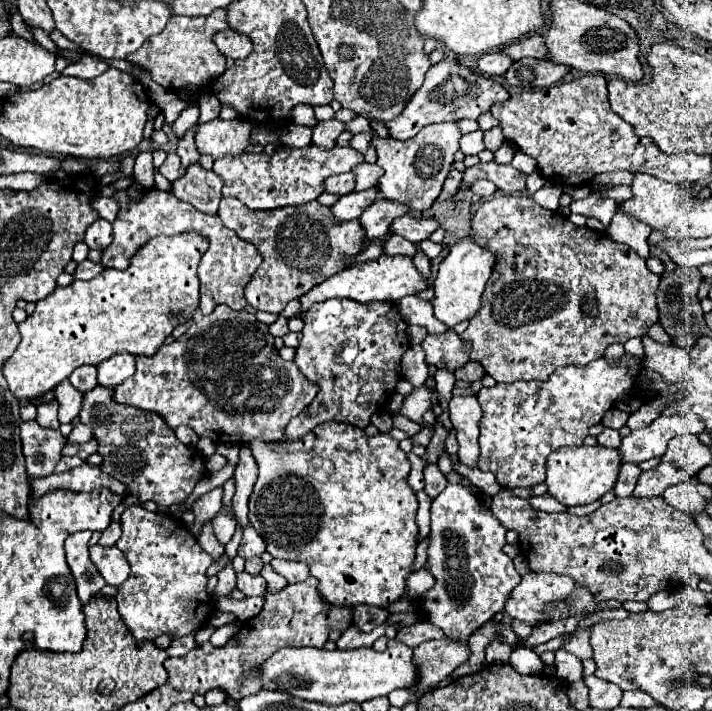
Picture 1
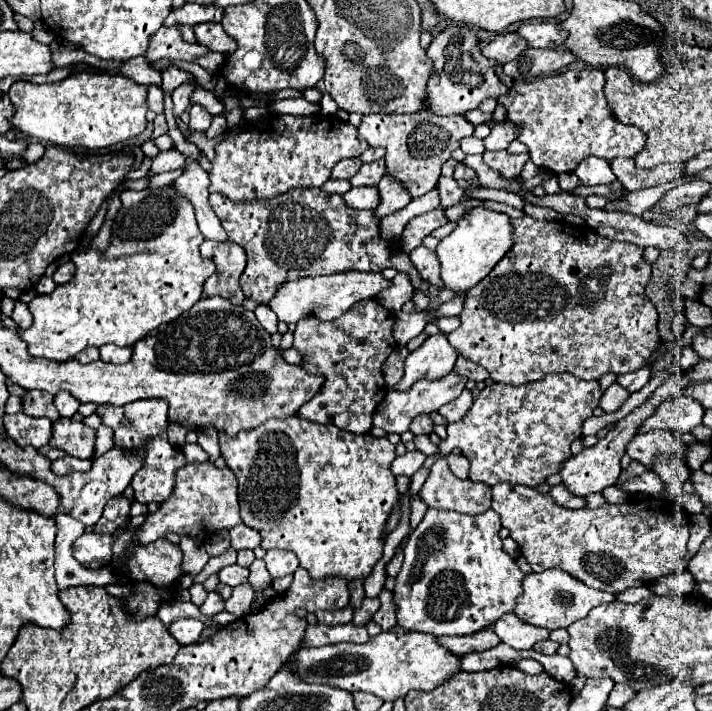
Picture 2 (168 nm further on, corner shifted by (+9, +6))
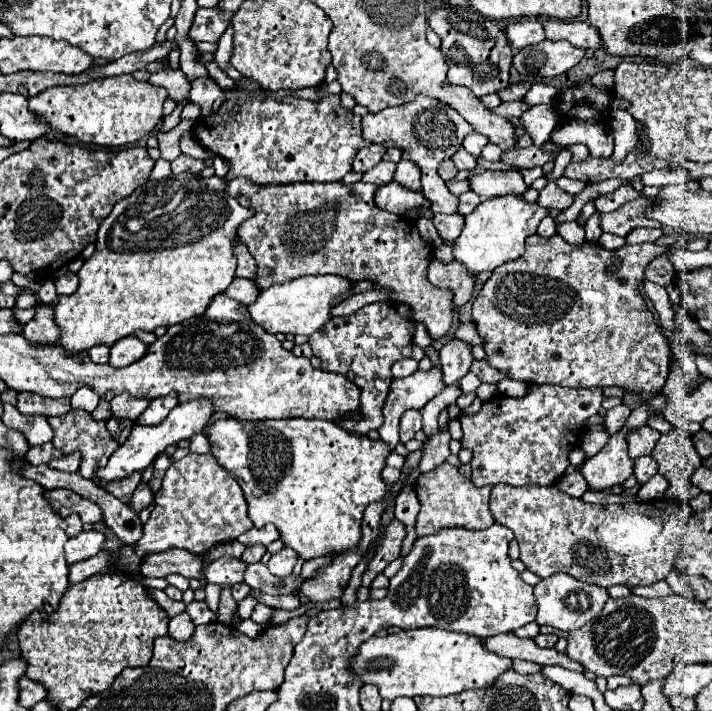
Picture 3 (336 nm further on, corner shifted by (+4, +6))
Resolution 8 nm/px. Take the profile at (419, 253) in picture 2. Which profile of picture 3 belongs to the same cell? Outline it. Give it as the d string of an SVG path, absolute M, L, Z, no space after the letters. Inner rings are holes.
M432 258L432 264L428 266L428 280L432 284L436 284L436 286L450 288L454 292L454 306L460 308L460 306L464 306L472 298L476 274L472 274L460 262L442 264L436 258Z

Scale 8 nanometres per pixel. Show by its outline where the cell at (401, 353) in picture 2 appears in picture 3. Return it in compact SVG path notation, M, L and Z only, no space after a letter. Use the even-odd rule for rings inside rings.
M408 358L408 360L398 360L394 366L392 366L392 374L394 378L404 378L404 376L410 376L412 372L418 370L418 362L414 358Z

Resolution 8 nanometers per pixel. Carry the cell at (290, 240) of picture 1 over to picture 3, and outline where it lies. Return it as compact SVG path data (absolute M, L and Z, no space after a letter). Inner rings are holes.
M236 178L226 184L226 192L246 204L248 208L256 210L256 216L240 228L240 240L248 246L250 254L258 262L258 278L256 286L260 290L282 284L288 280L296 280L302 276L316 276L316 274L336 274L348 278L352 282L370 280L374 282L376 290L390 290L388 296L394 304L406 304L410 308L412 320L422 322L432 340L440 340L446 336L452 324L452 290L438 288L428 282L428 264L432 260L434 246L428 244L418 228L416 222L410 218L396 216L392 212L384 212L374 204L374 194L378 186L356 182L294 182L294 184L252 184L246 178Z

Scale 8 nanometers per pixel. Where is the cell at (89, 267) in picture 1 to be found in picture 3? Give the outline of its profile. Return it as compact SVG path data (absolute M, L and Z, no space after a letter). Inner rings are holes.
M72 272L62 274L56 280L56 290L58 290L58 296L70 296L70 294L74 294L78 290L78 276L72 274Z

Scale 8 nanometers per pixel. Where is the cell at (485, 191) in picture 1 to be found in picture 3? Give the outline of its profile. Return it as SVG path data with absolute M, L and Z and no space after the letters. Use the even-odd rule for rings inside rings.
M460 148L454 156L452 156L452 162L456 164L458 170L474 170L476 168L476 160L472 160L472 156L468 156L468 152L464 148Z

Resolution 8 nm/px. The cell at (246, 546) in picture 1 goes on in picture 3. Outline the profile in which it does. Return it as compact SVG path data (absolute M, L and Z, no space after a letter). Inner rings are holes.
M268 524L264 528L250 528L238 540L242 544L246 544L246 546L250 546L250 544L264 544L264 546L268 546L270 542L274 542L278 538L280 538L280 532L276 530L276 526L274 524Z

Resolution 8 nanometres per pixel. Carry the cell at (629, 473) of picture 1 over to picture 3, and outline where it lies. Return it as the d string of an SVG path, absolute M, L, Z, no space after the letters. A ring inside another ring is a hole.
M640 456L636 458L636 466L634 466L634 476L640 484L646 484L654 474L658 472L658 464L652 456Z

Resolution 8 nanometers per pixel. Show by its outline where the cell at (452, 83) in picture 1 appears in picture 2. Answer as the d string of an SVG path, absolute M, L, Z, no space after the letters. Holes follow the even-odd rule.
M459 26L445 28L429 44L427 56L433 60L433 72L427 82L427 98L423 102L427 112L433 112L437 116L465 114L467 110L479 108L479 104L485 98L499 98L509 90L497 78L495 64L491 64L491 60L487 60L479 52L477 34L471 28L459 28Z

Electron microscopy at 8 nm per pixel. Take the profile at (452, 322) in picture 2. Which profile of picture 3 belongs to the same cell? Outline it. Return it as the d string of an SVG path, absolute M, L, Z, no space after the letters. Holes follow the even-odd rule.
M472 321L461 323L455 336L470 342L472 345L483 346L484 340L479 336L476 325Z

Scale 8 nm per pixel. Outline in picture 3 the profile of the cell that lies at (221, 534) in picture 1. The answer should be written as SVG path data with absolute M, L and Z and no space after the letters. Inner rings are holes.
M198 433L190 438L189 449L191 452L198 454L210 453L210 444L208 439L204 436L203 433Z

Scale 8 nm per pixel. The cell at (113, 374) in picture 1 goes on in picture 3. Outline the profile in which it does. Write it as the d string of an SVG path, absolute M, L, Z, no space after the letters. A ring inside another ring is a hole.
M126 336L124 340L118 340L110 348L110 366L112 368L124 368L146 356L148 346L138 336Z

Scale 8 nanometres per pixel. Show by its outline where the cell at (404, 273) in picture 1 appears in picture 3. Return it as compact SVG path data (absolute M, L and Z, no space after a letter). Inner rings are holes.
M304 276L292 282L276 284L266 290L260 290L256 302L248 304L246 310L254 324L262 326L268 334L306 334L310 336L318 328L330 320L332 300L342 294L350 292L352 282L340 278L340 276Z

